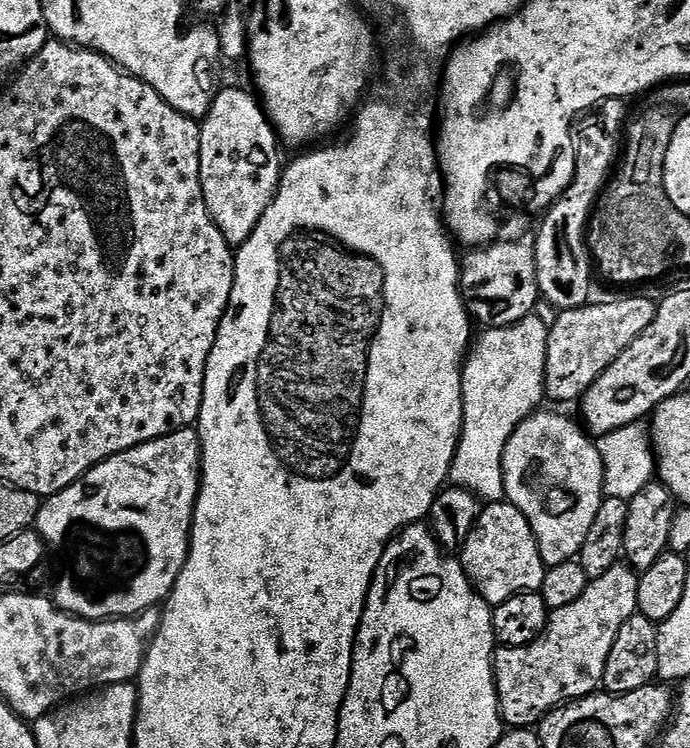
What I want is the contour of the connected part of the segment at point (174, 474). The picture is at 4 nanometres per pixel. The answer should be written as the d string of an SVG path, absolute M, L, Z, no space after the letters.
M191 427L179 428L176 432L166 434L162 438L154 438L150 442L114 454L109 460L104 460L98 466L91 468L78 482L66 486L66 490L47 497L40 505L34 528L40 533L45 545L51 551L53 548L60 555L60 564L64 567L60 572L60 581L56 584L56 596L54 595L56 607L72 616L81 616L83 620L122 620L135 618L147 608L156 608L167 600L188 557L188 544L192 541L192 515L196 509L196 495L199 492L200 434L195 427Z

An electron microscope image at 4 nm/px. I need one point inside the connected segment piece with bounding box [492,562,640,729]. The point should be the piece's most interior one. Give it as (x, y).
(567, 661)

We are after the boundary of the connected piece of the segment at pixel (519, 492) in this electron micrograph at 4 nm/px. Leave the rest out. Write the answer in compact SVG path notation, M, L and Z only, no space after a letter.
M536 410L525 417L505 442L504 494L507 503L513 504L526 518L541 558L548 568L553 568L579 557L582 542L586 542L586 534L598 514L598 506L604 501L604 473L596 444L585 431L578 424L576 426L574 421L567 420L556 412L544 411Z

